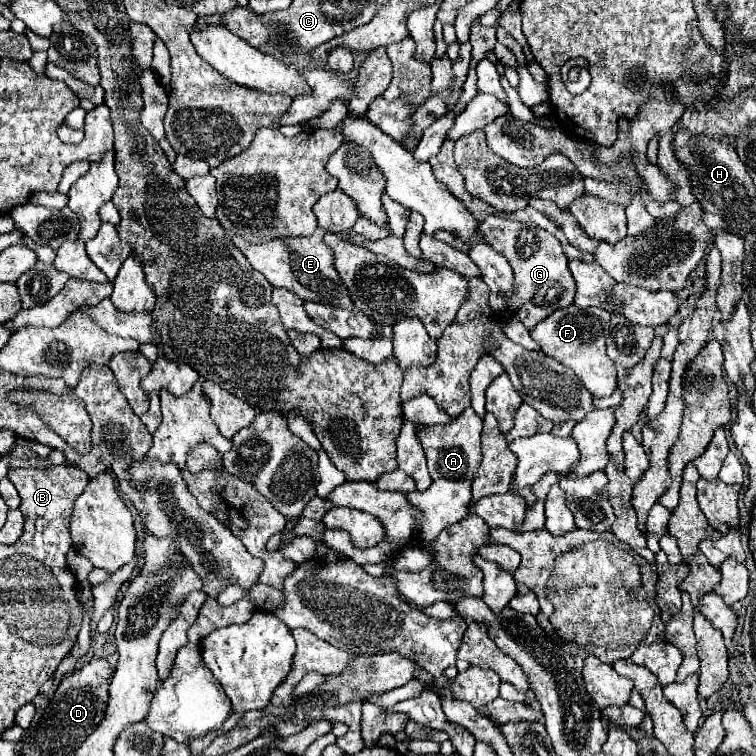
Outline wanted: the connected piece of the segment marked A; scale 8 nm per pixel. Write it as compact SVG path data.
M466 408L458 418L450 424L436 424L430 426L428 432L418 430L418 438L422 442L428 470L432 476L432 486L426 492L412 492L408 494L412 506L422 510L424 524L418 528L418 538L434 540L444 528L450 524L460 522L468 514L468 504L472 500L472 480L476 470L480 468L480 432L482 432L482 418L478 418L472 408Z

